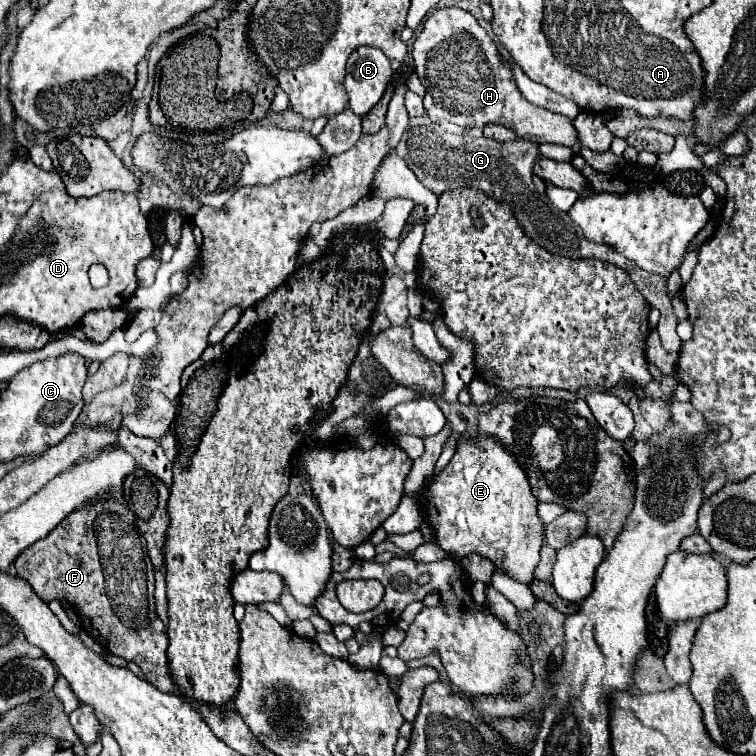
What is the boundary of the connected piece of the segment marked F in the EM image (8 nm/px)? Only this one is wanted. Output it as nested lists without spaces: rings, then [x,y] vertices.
[[[114,496],[110,500],[100,498],[90,506],[74,510],[44,540],[24,550],[16,558],[14,566],[18,576],[28,580],[44,602],[66,600],[76,610],[82,630],[96,638],[106,652],[122,656],[128,662],[136,662],[146,680],[160,692],[174,692],[166,658],[168,636],[154,606],[154,568],[146,554],[144,536],[136,528],[136,516],[128,510],[122,496]]]

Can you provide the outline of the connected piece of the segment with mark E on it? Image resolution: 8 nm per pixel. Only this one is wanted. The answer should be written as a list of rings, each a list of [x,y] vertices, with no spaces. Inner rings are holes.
[[[478,436],[470,440],[460,438],[452,460],[444,466],[442,472],[432,476],[432,484],[426,484],[416,500],[422,518],[428,522],[438,538],[438,546],[452,558],[480,554],[492,560],[496,570],[508,574],[510,578],[516,578],[516,582],[522,582],[524,586],[532,584],[534,570],[540,562],[540,548],[544,546],[544,524],[536,514],[538,500],[532,494],[524,468],[516,462],[516,458],[500,440],[492,436]]]

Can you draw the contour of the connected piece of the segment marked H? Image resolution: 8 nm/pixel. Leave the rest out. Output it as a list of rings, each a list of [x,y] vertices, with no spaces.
[[[462,8],[434,10],[412,46],[412,58],[416,74],[426,88],[424,110],[432,122],[448,120],[460,128],[502,124],[524,140],[578,148],[578,134],[572,118],[534,106],[520,94],[510,64],[502,60],[496,42],[470,12]]]

